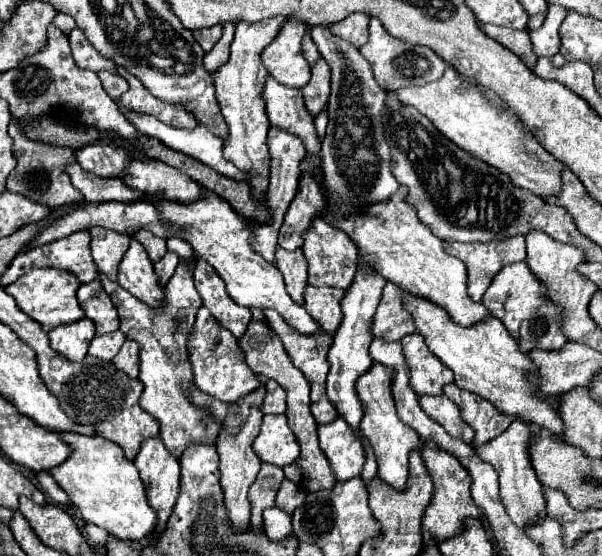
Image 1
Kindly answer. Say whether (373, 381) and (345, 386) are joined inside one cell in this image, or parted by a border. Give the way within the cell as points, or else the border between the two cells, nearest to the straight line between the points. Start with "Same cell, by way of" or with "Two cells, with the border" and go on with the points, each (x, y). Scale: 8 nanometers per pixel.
Two cells, with the border (373, 363), (371, 370), (368, 370), (367, 374), (358, 378), (356, 390), (364, 409), (360, 430), (370, 441), (377, 462)

